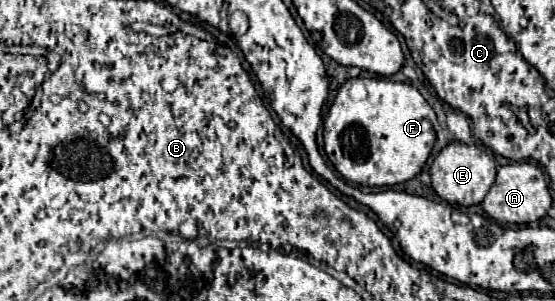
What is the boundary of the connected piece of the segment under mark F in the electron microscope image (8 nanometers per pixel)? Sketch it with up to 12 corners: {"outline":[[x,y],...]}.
{"outline":[[352,78],[324,150],[360,186],[414,178],[436,114],[406,82]]}

